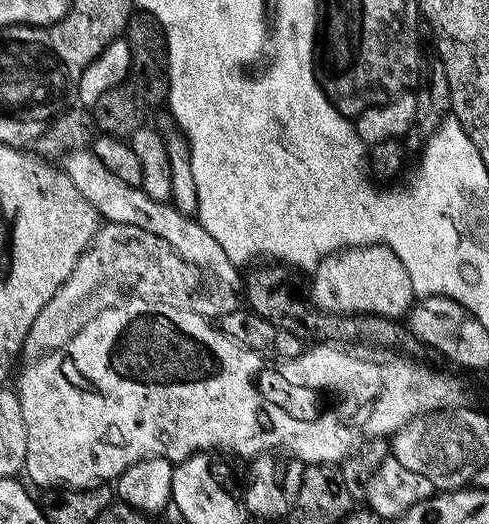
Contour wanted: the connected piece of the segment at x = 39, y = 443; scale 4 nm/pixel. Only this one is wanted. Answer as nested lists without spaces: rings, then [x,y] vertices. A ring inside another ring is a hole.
[[[133,298],[117,304],[115,308],[104,310],[92,318],[71,338],[65,348],[58,348],[55,352],[42,354],[37,357],[35,364],[30,364],[22,373],[19,371],[18,401],[20,410],[24,414],[24,430],[26,431],[26,466],[25,475],[30,475],[29,483],[43,484],[46,490],[55,486],[68,488],[92,488],[105,485],[107,482],[117,481],[128,466],[140,462],[144,458],[159,456],[171,462],[186,460],[198,452],[213,450],[227,457],[246,456],[253,458],[263,454],[282,454],[286,451],[287,457],[307,464],[332,464],[340,462],[349,454],[350,450],[369,440],[371,436],[393,437],[409,420],[415,416],[427,416],[430,412],[440,412],[444,408],[465,408],[471,403],[470,392],[466,384],[458,376],[446,377],[438,368],[429,368],[426,362],[407,360],[404,356],[391,355],[386,360],[369,360],[366,356],[357,356],[357,351],[337,344],[315,344],[307,347],[296,358],[271,362],[267,357],[242,348],[232,338],[224,335],[211,321],[204,319],[200,314],[189,312],[176,306],[167,304],[150,304],[146,300]]]

